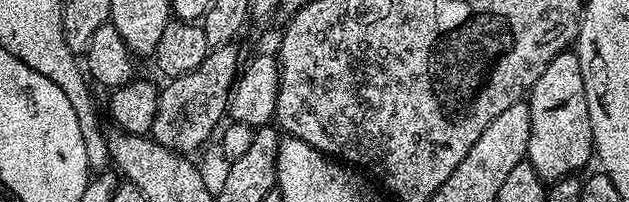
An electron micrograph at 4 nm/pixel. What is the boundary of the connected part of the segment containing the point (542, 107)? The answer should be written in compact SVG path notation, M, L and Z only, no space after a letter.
M569 49L558 53L550 65L546 65L546 73L538 77L532 90L526 96L530 109L530 145L526 162L534 165L534 169L545 181L555 181L575 176L588 162L593 162L592 130L590 129L590 109L586 105L586 89L582 81L582 65L578 61L575 50Z

